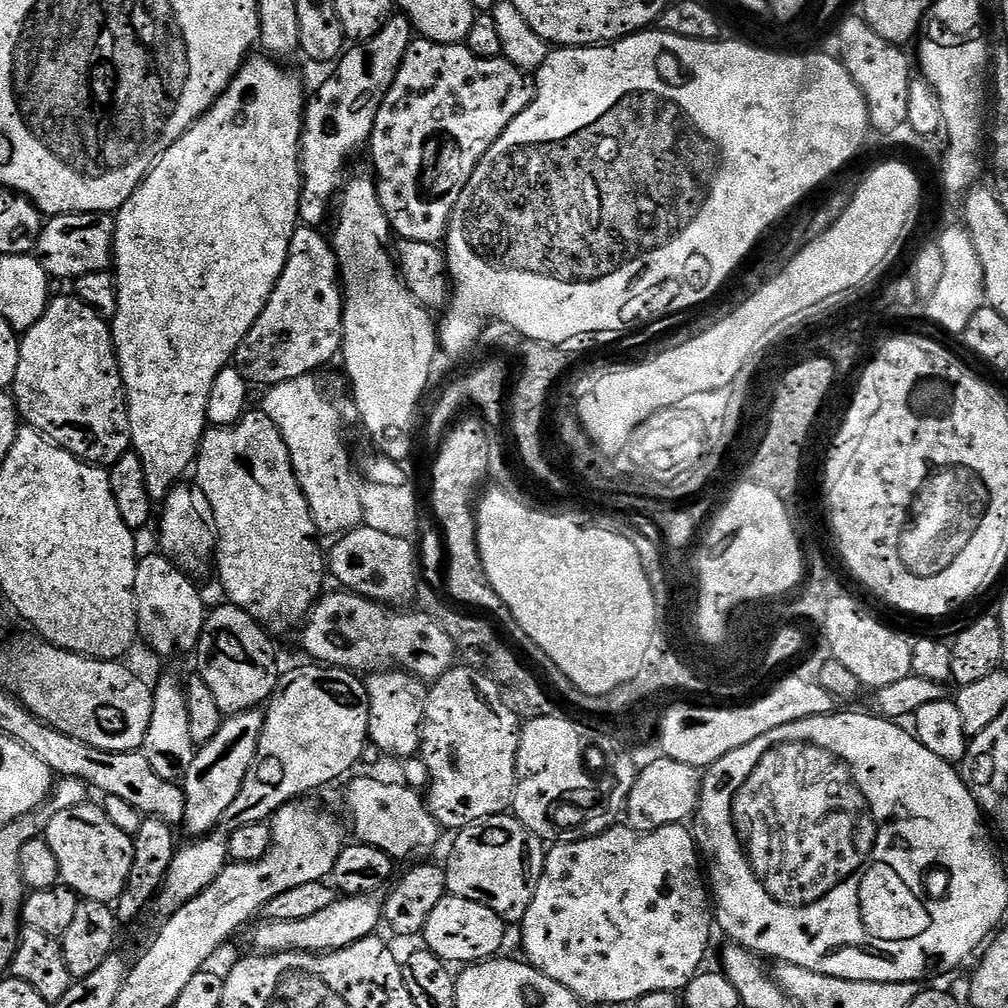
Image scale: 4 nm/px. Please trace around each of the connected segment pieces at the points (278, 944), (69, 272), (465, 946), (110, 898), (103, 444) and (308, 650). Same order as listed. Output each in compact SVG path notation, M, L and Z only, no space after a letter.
M365 894L363 896L344 896L343 898L337 898L333 904L326 906L324 910L318 910L318 914L310 914L310 918L298 918L297 920L270 920L267 918L261 919L261 924L257 926L252 932L252 944L253 949L259 950L261 953L267 954L270 952L332 952L335 948L345 948L350 946L354 942L358 942L362 938L373 935L377 931L376 927L381 927L382 924L382 904L379 899L375 900L375 895Z
M72 212L68 216L53 216L40 229L40 237L36 239L34 255L40 265L47 270L49 277L72 282L79 276L107 272L112 259L112 239L116 233L115 219L106 212Z
M446 894L442 902L434 906L430 918L426 918L422 940L428 943L425 944L427 951L434 953L438 959L452 966L465 966L495 957L504 944L504 929L504 919L482 902Z
M89 802L82 806L70 806L66 810L58 810L58 814L50 818L46 830L42 833L42 839L47 842L50 850L54 852L54 858L58 860L63 887L75 892L81 900L93 900L107 905L118 900L130 876L133 837L118 830L118 826L114 826L114 822L106 818L104 809L99 803Z
M75 294L53 295L46 306L46 314L42 314L42 318L20 336L18 370L10 392L16 401L19 419L27 427L38 430L47 440L54 441L79 460L97 466L111 466L129 451L132 439L128 433L126 401L109 321Z
M335 591L329 596L321 595L309 609L302 624L304 633L300 636L300 644L304 647L306 655L313 656L311 659L317 665L347 669L355 674L371 674L377 670L399 670L409 672L426 682L439 679L442 673L453 667L454 658L456 659L453 640L428 615L419 610L400 612L404 610L380 604L376 600L367 600L357 592Z

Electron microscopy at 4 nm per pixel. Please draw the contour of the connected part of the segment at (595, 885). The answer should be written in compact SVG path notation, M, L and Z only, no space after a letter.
M667 824L653 832L636 832L627 826L613 826L602 834L585 840L556 842L547 849L544 868L536 880L532 901L518 924L520 944L524 947L523 959L548 978L560 982L585 1005L598 1006L602 1002L622 1002L631 1005L642 994L654 990L679 993L701 971L700 963L708 952L708 939L714 933L714 912L710 907L710 892L702 875L702 857L696 847L696 837L691 827L684 824Z

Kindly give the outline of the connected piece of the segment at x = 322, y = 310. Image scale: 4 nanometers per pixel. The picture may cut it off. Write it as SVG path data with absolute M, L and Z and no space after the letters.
M312 226L297 227L296 233L290 238L290 250L286 258L286 266L282 274L276 279L274 290L254 326L242 338L236 348L234 366L238 374L247 380L249 385L264 384L271 386L290 382L290 378L302 378L319 373L323 364L339 357L344 343L344 301L342 299L342 285L338 279L336 256L332 252L332 245L324 236Z

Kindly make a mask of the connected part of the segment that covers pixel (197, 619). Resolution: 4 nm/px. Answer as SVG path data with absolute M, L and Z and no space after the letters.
M167 556L139 557L136 565L136 577L134 578L134 598L136 599L136 630L139 639L145 640L160 656L180 656L183 652L191 653L204 629L206 607L200 592L191 584L189 573L181 572Z

